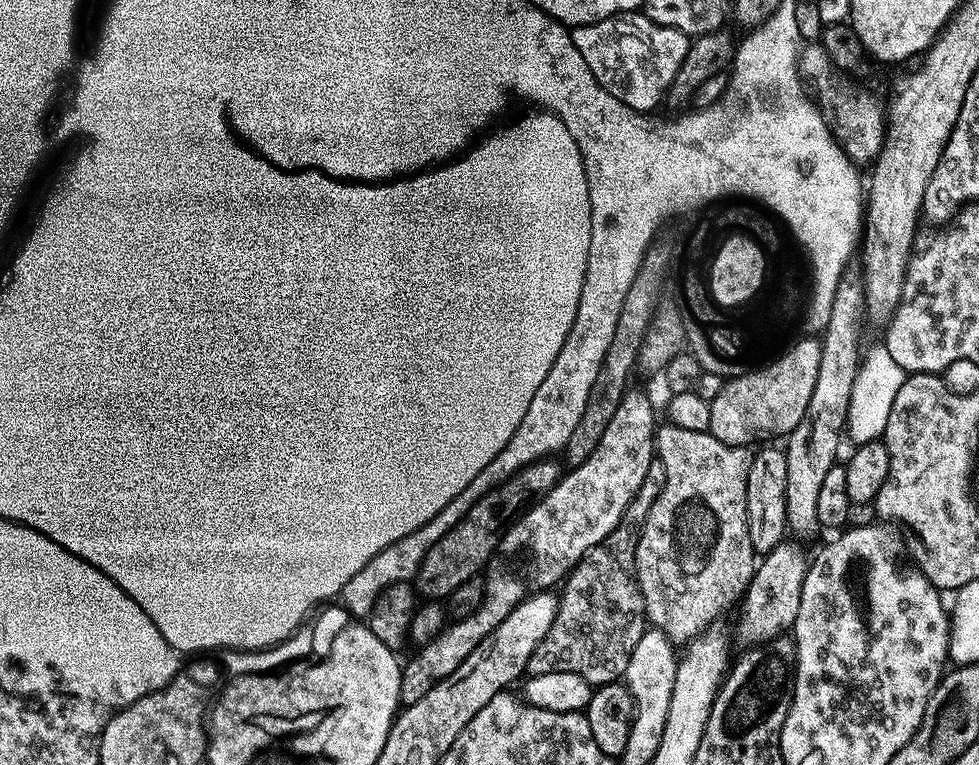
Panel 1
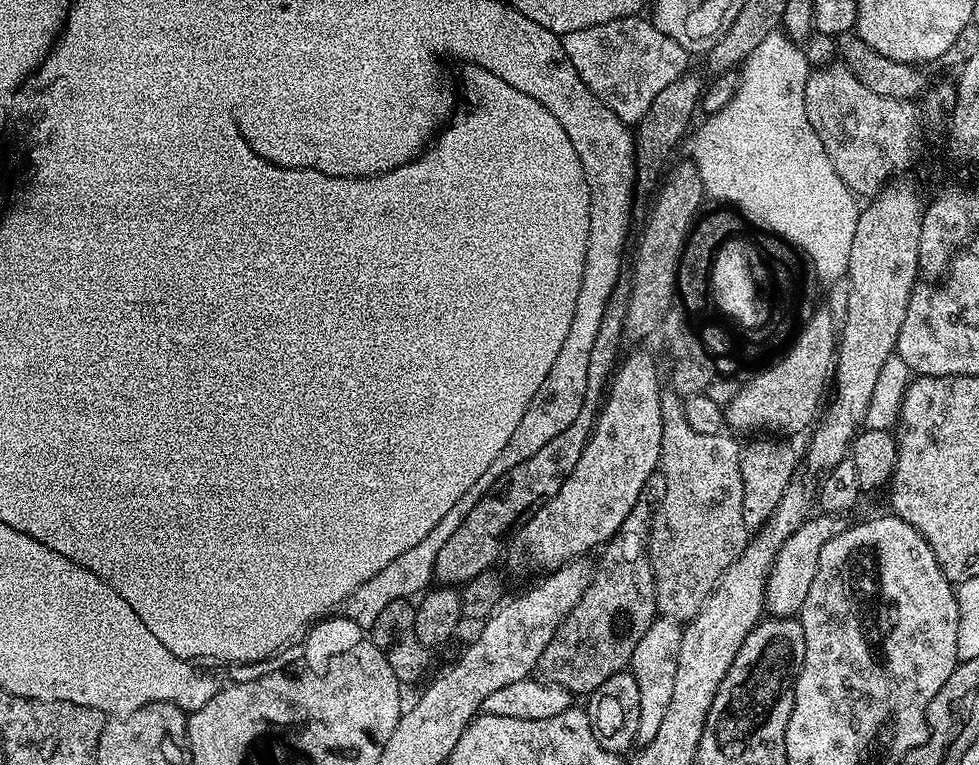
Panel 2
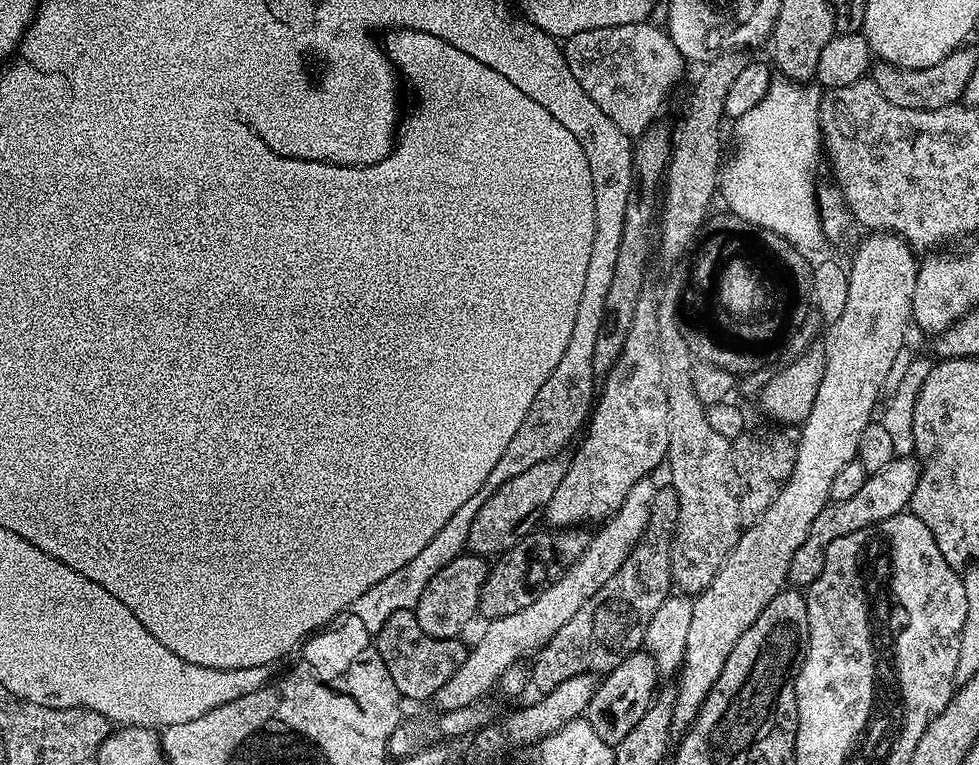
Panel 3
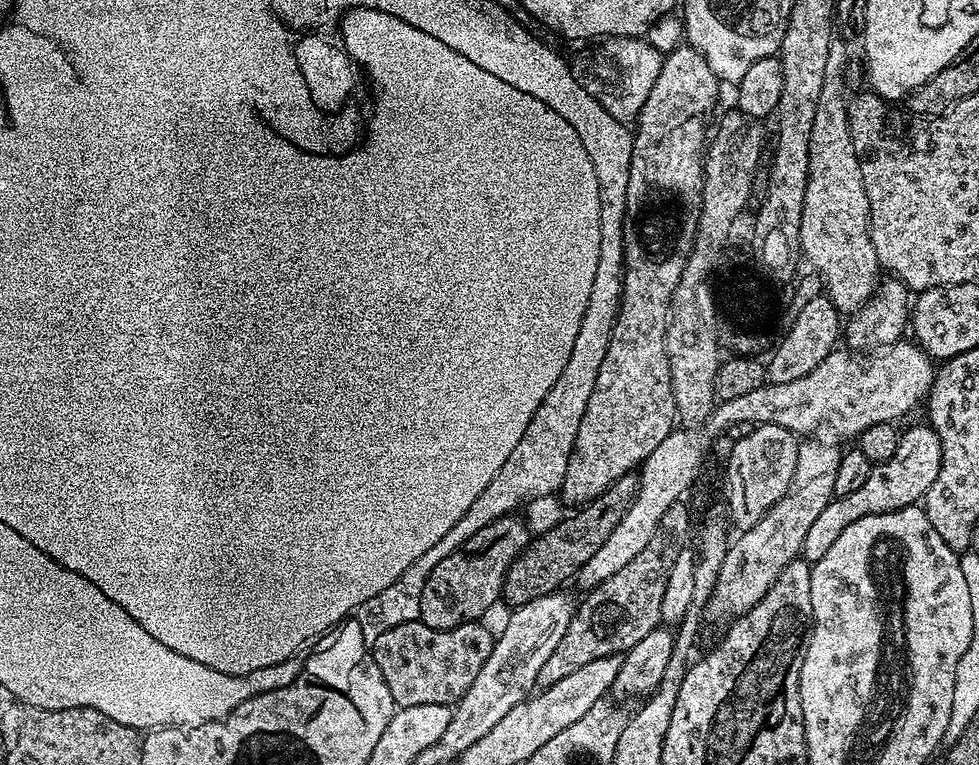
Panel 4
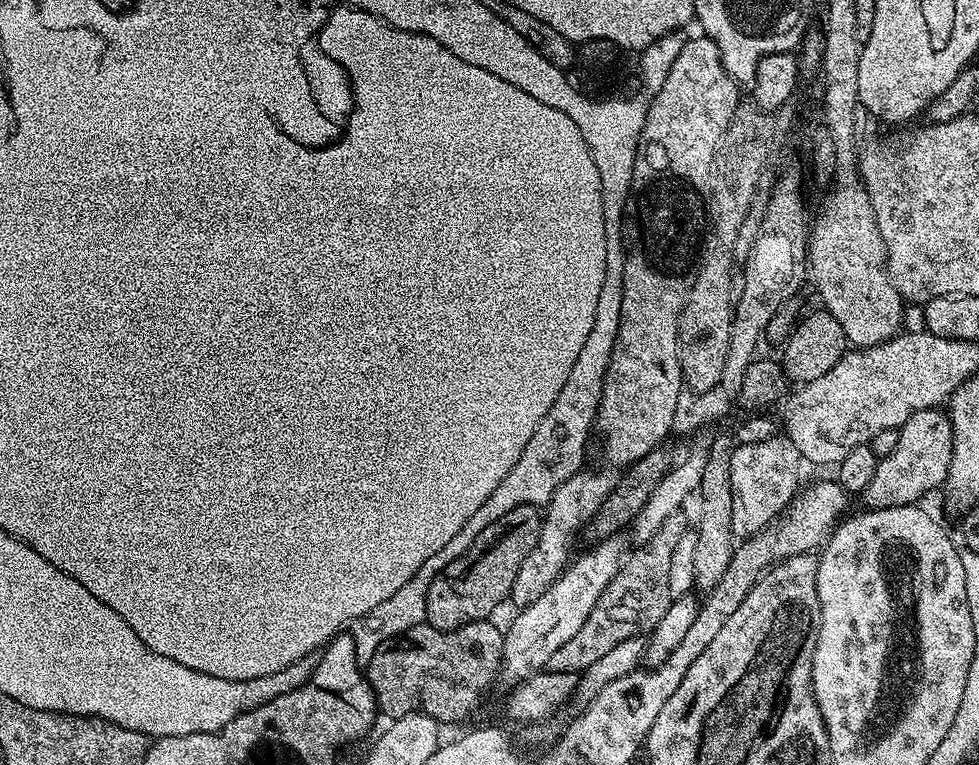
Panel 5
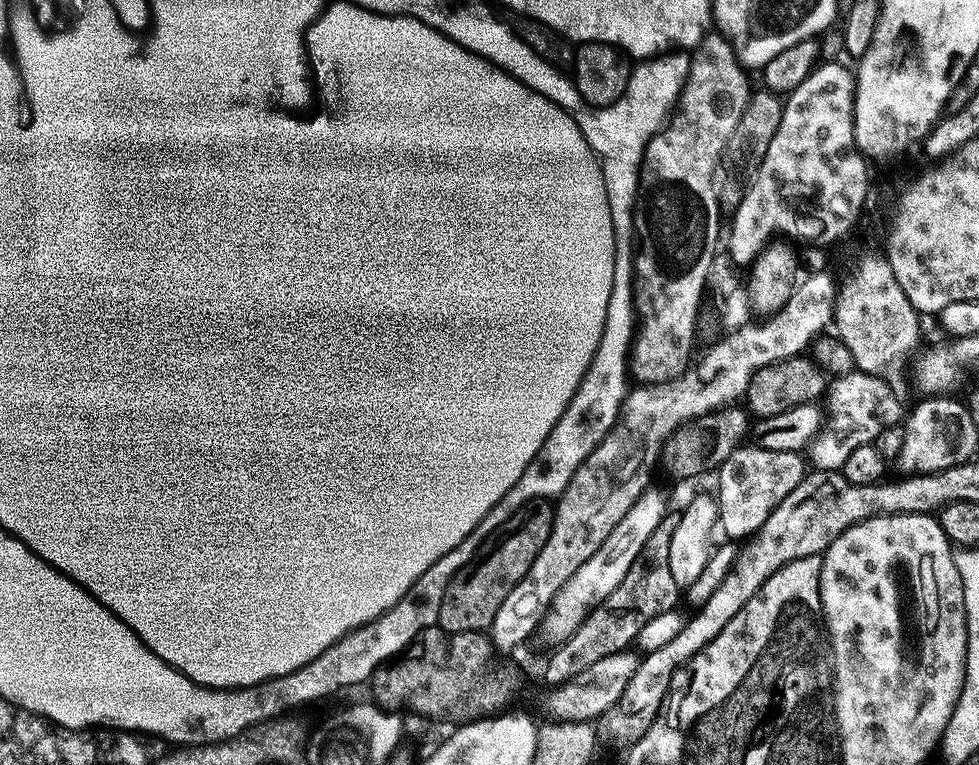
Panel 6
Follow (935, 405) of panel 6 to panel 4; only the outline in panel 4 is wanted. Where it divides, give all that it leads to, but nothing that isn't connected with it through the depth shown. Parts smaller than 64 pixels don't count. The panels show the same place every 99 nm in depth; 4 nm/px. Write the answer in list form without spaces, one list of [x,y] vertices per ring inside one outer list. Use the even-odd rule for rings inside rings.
[[[921,422],[913,428],[903,429],[894,458],[890,458],[885,464],[873,464],[870,478],[866,478],[865,484],[859,490],[854,490],[854,494],[833,498],[826,510],[822,510],[818,518],[814,518],[810,530],[806,530],[803,559],[809,562],[820,560],[822,554],[826,554],[830,546],[834,546],[838,534],[842,534],[846,526],[858,522],[858,518],[913,507],[930,490],[934,478],[938,478],[941,462],[942,446],[938,442],[938,434],[927,423]]]

